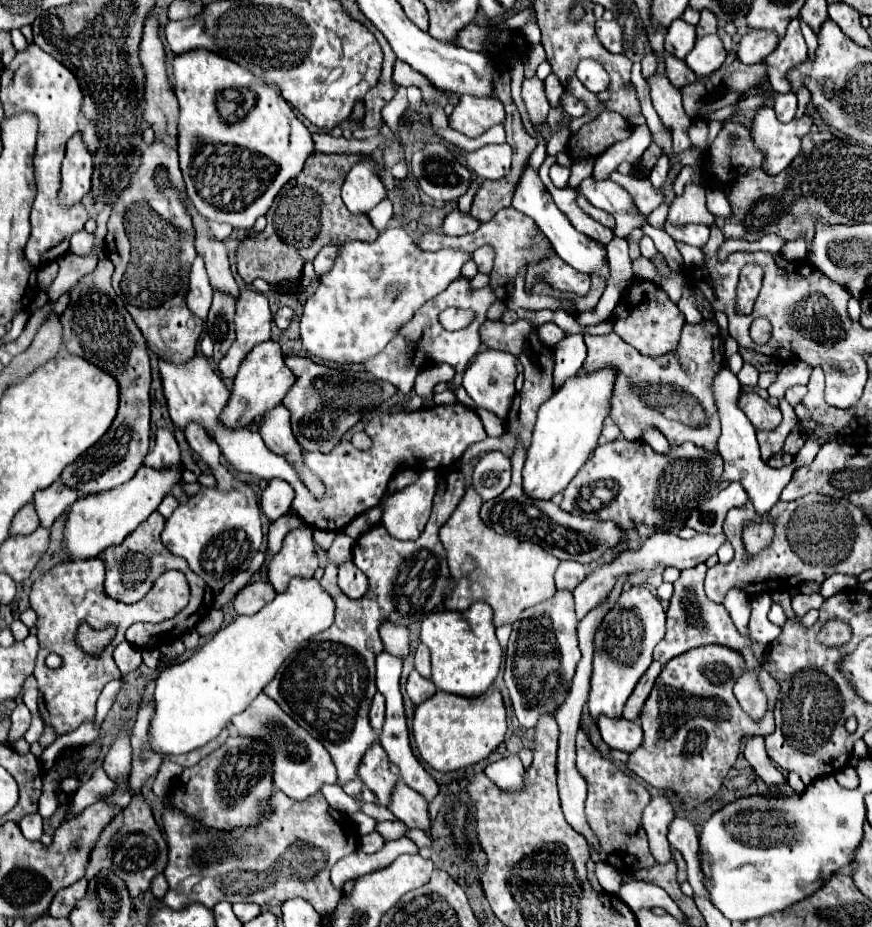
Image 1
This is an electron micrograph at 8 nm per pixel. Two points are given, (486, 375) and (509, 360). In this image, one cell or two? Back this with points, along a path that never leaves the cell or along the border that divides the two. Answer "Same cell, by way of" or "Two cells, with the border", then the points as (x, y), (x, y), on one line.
Same cell, by way of (490, 360)

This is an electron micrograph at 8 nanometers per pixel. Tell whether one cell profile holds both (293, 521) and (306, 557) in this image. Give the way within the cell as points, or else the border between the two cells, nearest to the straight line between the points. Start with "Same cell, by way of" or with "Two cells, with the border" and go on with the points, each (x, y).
Two cells, with the border (266, 564), (280, 552), (286, 534), (290, 530), (294, 530), (294, 528), (305, 525)

